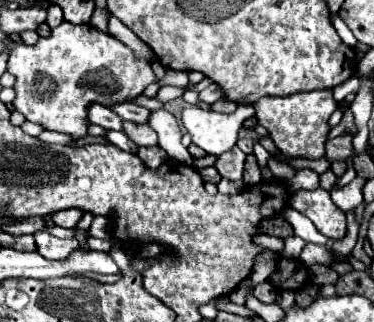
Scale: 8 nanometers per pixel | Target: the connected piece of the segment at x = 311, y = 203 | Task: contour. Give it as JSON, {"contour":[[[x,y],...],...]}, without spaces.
{"contour":[[[323,188],[295,192],[291,198],[291,208],[307,216],[317,230],[331,240],[341,240],[347,232],[345,214],[333,204],[331,194]]]}

